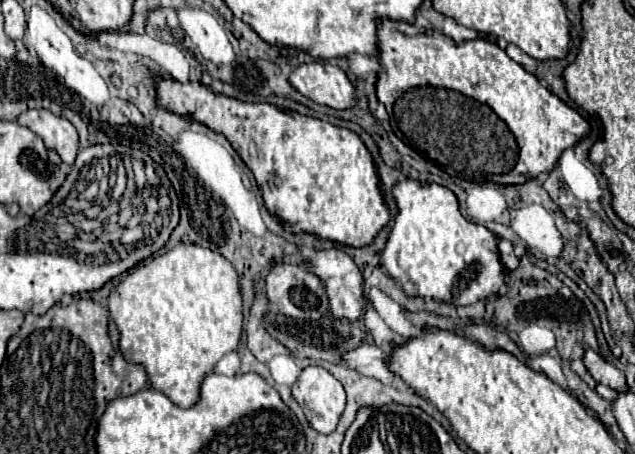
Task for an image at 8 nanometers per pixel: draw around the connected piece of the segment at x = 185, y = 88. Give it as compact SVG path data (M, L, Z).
M155 75L155 95L161 109L179 117L189 117L191 121L225 135L243 163L251 169L261 189L267 211L281 223L293 225L293 233L311 233L333 243L363 247L369 245L379 229L389 221L389 209L381 197L375 165L367 147L353 131L335 127L315 117L299 113L291 115L271 103L243 103L235 97L215 93L209 85L203 85L199 81L181 83L167 75Z

